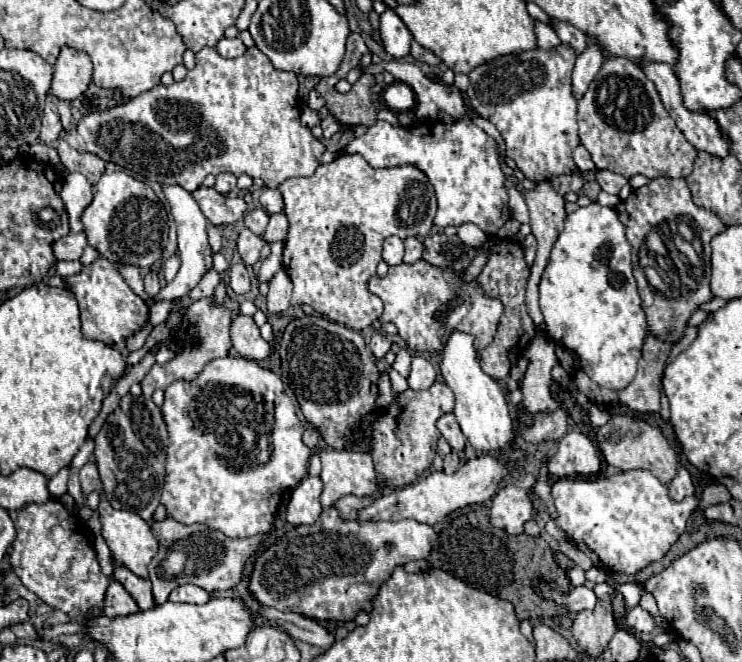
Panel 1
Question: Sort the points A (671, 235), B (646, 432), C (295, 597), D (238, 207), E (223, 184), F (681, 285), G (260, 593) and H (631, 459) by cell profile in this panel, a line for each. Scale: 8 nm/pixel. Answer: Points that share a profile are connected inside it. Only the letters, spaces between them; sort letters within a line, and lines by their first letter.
A F
B H
C G
D
E

